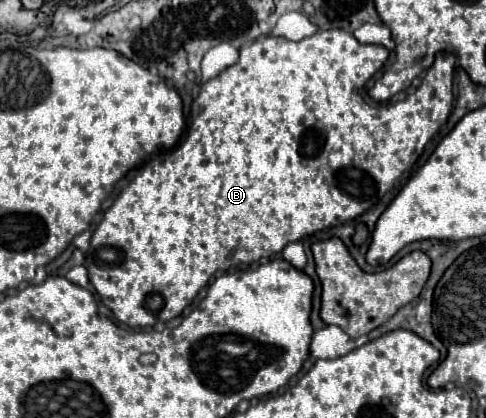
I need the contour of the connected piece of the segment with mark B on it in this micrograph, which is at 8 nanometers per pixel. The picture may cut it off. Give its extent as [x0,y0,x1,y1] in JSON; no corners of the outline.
[85,30,455,328]

